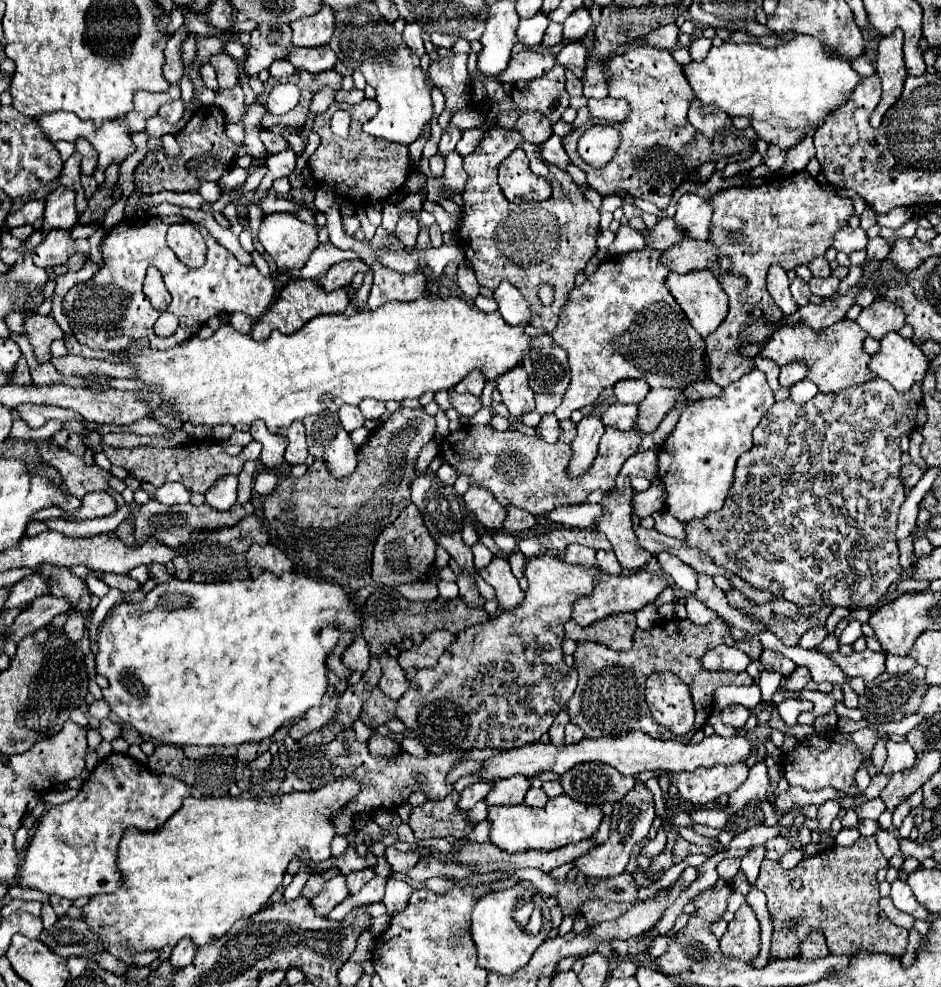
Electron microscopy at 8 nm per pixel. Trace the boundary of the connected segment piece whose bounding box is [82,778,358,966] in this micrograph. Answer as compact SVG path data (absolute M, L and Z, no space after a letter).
M342 778L316 792L284 794L278 804L270 800L264 802L254 796L188 796L184 806L154 832L142 832L138 828L124 830L116 860L116 866L122 874L122 886L114 894L92 896L82 908L82 920L88 922L88 928L100 936L104 950L126 966L134 966L134 954L176 946L182 938L190 938L196 946L204 946L224 936L238 918L250 918L266 904L266 900L282 884L286 866L300 848L310 852L312 862L328 860L332 856L330 842L336 834L332 828L332 818L356 794L358 782L352 778Z

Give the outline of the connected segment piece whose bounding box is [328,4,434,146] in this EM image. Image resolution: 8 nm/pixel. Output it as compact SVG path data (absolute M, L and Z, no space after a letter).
M364 4L356 8L340 10L336 14L336 34L328 44L342 64L360 70L366 82L376 90L376 100L380 110L362 128L370 136L384 138L388 142L400 142L410 146L424 134L426 124L434 116L432 104L432 84L420 68L420 58L410 52L402 36L394 32L394 26L380 18L378 10L362 10Z

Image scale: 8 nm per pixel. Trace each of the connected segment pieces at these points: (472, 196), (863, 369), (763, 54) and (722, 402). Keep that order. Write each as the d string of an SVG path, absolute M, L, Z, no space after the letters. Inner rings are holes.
M488 128L480 146L464 158L464 170L468 180L462 194L462 224L456 232L456 242L464 250L478 284L494 290L502 280L508 280L524 294L532 314L540 318L542 328L552 332L560 320L568 292L574 288L574 276L584 270L586 262L596 254L600 212L584 198L584 190L578 188L566 170L546 164L540 158L540 148L524 142L516 130ZM514 148L526 152L532 172L550 172L552 196L548 200L536 206L516 206L500 192L496 182L498 166ZM540 282L554 286L554 302L550 306L542 306L538 300Z
M840 320L830 328L822 328L822 334L806 324L782 326L776 330L772 340L762 348L762 356L772 358L780 366L792 360L804 360L808 366L808 380L814 382L822 392L840 392L848 386L864 384L874 378L868 368L870 356L864 352L866 332L854 320Z
M796 34L792 40L776 48L764 48L752 42L724 42L720 48L712 46L708 56L702 62L690 62L684 68L684 74L702 106L716 104L730 116L752 116L752 126L766 144L774 144L780 150L790 150L804 140L806 130L816 130L818 126L822 126L828 114L850 100L852 90L862 82L862 76L850 64L850 58L840 58L830 48L824 48L818 38Z
M758 368L734 382L732 386L724 388L722 398L708 398L692 402L680 414L680 420L674 428L674 434L660 448L658 456L658 478L666 490L666 510L676 516L680 522L690 522L694 518L706 518L710 512L720 510L728 496L728 490L734 482L734 466L740 454L752 448L752 430L758 426L762 414L774 404L774 392L768 388L766 374Z

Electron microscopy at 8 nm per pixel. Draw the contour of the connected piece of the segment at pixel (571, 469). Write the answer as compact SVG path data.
M586 416L578 424L578 434L572 448L572 458L568 464L568 476L578 478L582 476L594 462L598 452L598 440L604 434L604 424L600 422L600 416Z

